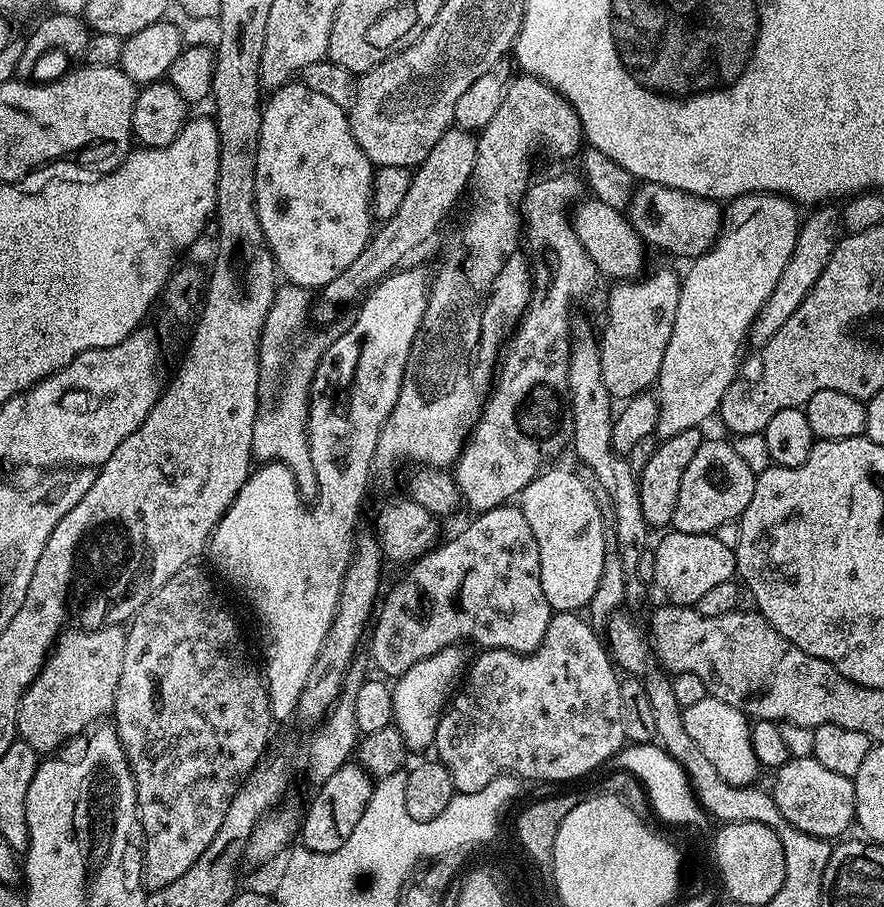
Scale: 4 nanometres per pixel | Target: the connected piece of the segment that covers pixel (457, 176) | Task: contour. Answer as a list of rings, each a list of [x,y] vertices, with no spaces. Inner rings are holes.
[[[456,126],[443,132],[434,150],[422,161],[412,175],[410,190],[406,199],[398,206],[397,212],[382,226],[373,231],[372,239],[334,282],[319,289],[320,301],[314,304],[314,320],[328,324],[343,308],[355,305],[369,290],[376,287],[385,276],[397,271],[405,263],[404,259],[415,248],[420,248],[439,228],[450,208],[459,198],[463,188],[469,185],[477,160],[476,136]],[[401,263],[401,264],[400,264]],[[357,299],[357,300],[356,300]],[[356,300],[356,301],[355,301]]]

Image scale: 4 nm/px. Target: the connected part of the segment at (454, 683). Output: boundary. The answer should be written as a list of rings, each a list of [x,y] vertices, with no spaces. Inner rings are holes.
[[[453,646],[438,650],[430,658],[422,658],[406,674],[395,677],[391,685],[393,698],[394,726],[402,734],[405,749],[420,752],[423,748],[431,749],[436,742],[436,727],[440,714],[451,701],[454,693],[461,687],[470,664],[470,656],[463,652],[463,647]]]

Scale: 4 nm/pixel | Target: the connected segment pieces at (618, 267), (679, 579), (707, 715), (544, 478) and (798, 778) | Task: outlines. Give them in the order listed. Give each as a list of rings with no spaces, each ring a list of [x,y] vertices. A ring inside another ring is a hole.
[[[595,198],[585,199],[575,205],[572,229],[578,234],[578,240],[582,242],[586,254],[590,254],[601,277],[609,276],[612,282],[623,282],[635,280],[645,271],[646,245],[640,235],[632,229],[631,222],[621,209],[606,206],[606,202]]]
[[[668,530],[663,533],[664,536],[660,540],[660,545],[654,548],[656,557],[654,558],[654,581],[655,587],[660,587],[664,591],[664,600],[681,606],[695,606],[698,598],[702,598],[702,594],[707,594],[714,586],[718,586],[722,582],[733,579],[737,575],[736,571],[736,554],[731,543],[723,544],[716,534],[686,534],[685,532],[677,532]]]
[[[708,695],[695,706],[683,709],[686,734],[706,754],[706,758],[714,765],[718,774],[734,785],[735,788],[746,788],[757,783],[762,775],[758,758],[754,758],[754,746],[750,742],[752,724],[744,713],[734,710],[734,706],[726,706],[718,698]]]
[[[552,468],[525,486],[518,496],[518,507],[534,530],[538,542],[538,562],[542,578],[542,594],[550,602],[553,613],[579,613],[591,605],[594,590],[602,578],[604,556],[610,540],[604,537],[606,514],[598,506],[595,491],[580,476],[564,468]],[[584,608],[584,609],[580,609]]]
[[[794,756],[775,769],[776,781],[770,784],[774,802],[782,810],[782,818],[806,834],[831,841],[832,836],[843,837],[856,819],[856,786],[853,777],[833,774],[822,762],[810,756]]]

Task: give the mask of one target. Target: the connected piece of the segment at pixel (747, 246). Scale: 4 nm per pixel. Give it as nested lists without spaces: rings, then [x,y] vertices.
[[[747,192],[734,197],[733,200],[727,201],[726,207],[723,209],[720,233],[716,241],[710,246],[710,250],[706,250],[700,256],[695,257],[689,263],[692,265],[689,266],[688,273],[683,273],[680,281],[678,314],[674,314],[674,330],[670,330],[670,342],[666,342],[666,354],[662,354],[662,366],[655,383],[655,387],[660,388],[660,392],[658,391],[660,413],[658,414],[655,430],[655,435],[660,440],[668,440],[674,434],[682,434],[682,430],[700,428],[711,416],[713,419],[719,413],[722,394],[726,394],[726,390],[732,385],[732,381],[737,379],[736,367],[740,364],[740,351],[746,348],[748,331],[752,329],[756,315],[762,310],[766,298],[770,298],[770,294],[774,294],[774,286],[778,286],[778,278],[782,278],[782,270],[786,270],[786,262],[790,262],[790,258],[794,254],[794,246],[802,223],[801,213],[798,214],[796,211],[798,211],[797,205],[789,200],[787,196],[780,196],[777,192]]]

